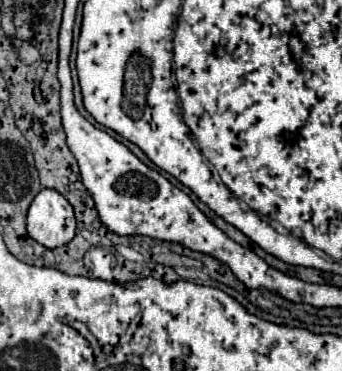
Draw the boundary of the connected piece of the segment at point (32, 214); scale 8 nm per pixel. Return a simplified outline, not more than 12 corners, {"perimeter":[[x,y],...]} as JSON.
{"perimeter":[[41,190],[27,212],[27,234],[45,248],[75,236],[71,204]]}

